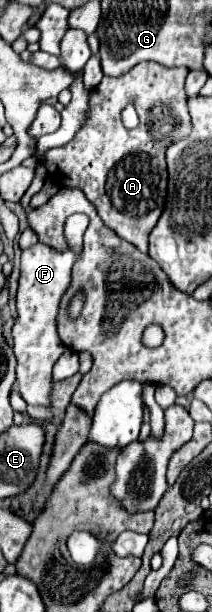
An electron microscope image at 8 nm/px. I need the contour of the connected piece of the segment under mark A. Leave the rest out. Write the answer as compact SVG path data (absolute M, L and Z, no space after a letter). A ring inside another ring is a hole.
M140 62L120 78L104 76L100 86L90 92L90 122L66 146L46 152L48 174L56 174L60 186L80 188L96 206L102 222L140 252L148 252L148 234L164 208L168 184L164 152L170 144L190 134L184 94L188 72L184 66L166 68L156 62ZM132 98L140 124L134 130L126 130L122 110Z

